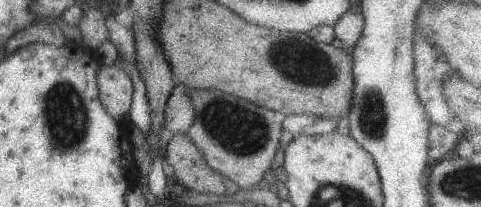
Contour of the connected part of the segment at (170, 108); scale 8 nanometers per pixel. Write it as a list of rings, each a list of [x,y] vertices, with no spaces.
[[[178,85],[165,106],[164,128],[174,135],[187,133],[194,122],[194,109],[186,90]]]

